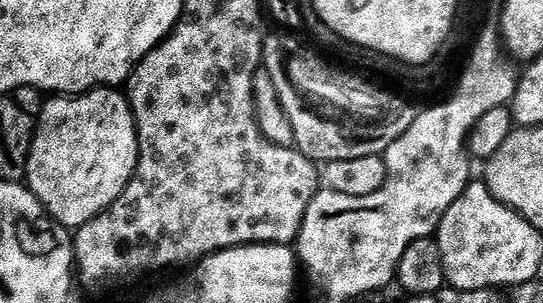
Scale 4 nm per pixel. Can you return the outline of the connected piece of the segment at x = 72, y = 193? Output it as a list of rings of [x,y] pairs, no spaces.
[[[100,88],[97,90],[88,90],[86,94],[73,94],[70,96],[51,96],[48,97],[45,108],[37,115],[35,123],[35,135],[32,138],[31,151],[28,154],[27,174],[25,185],[28,190],[32,190],[37,196],[37,200],[47,209],[55,221],[67,227],[74,232],[79,227],[89,224],[98,214],[103,214],[111,207],[113,203],[125,192],[125,188],[131,183],[131,178],[135,174],[135,169],[139,163],[139,137],[135,127],[135,117],[131,111],[131,104],[127,100],[126,93],[119,88]]]

